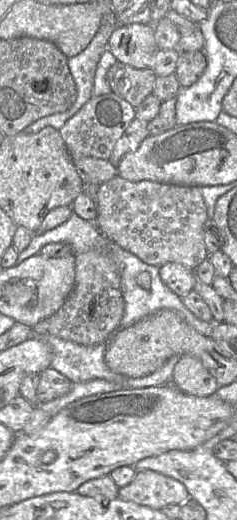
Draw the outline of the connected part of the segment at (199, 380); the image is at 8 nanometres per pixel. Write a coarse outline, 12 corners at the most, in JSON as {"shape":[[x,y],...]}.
{"shape":[[182,356],[172,382],[184,393],[211,396],[219,388],[201,360]]}

